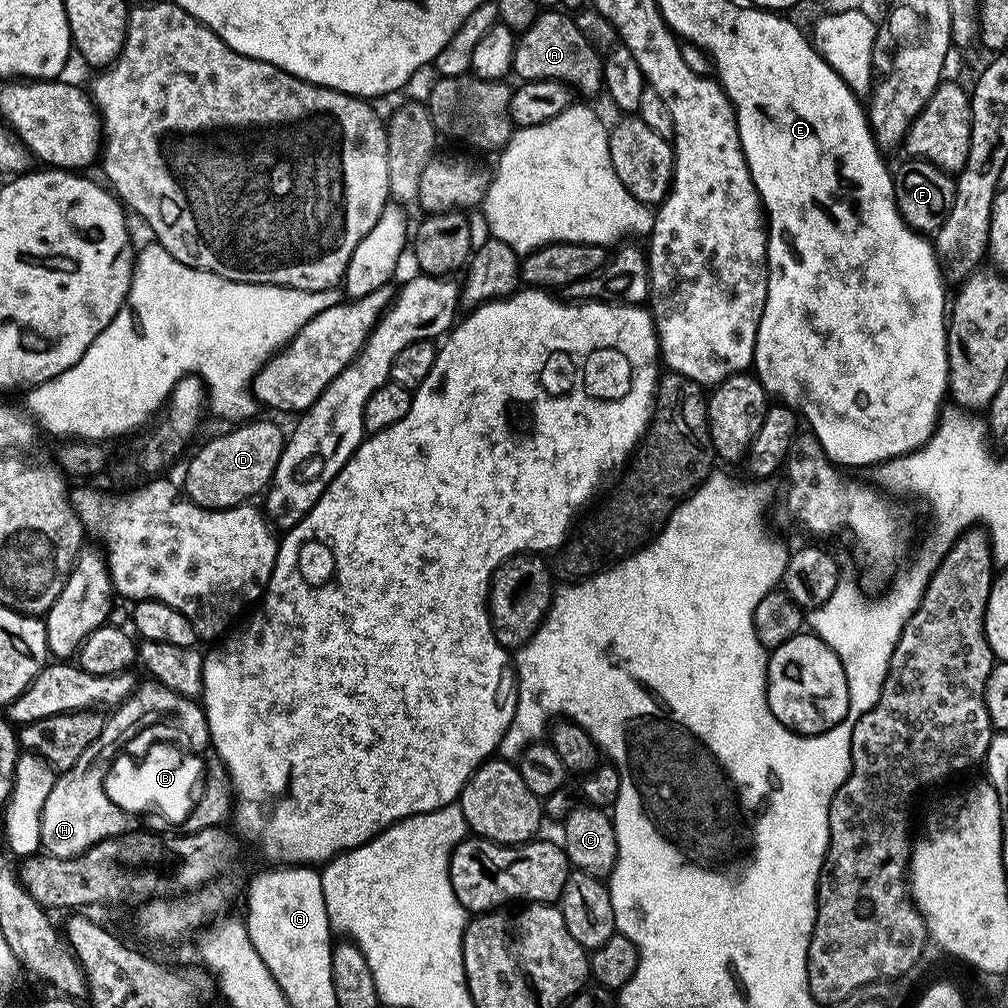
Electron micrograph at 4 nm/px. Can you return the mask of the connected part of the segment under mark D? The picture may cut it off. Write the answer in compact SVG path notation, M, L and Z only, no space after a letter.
M256 419L237 423L232 426L237 428L206 441L189 458L184 468L183 495L203 508L233 508L249 503L256 498L252 496L267 489L284 449L286 432L268 420Z

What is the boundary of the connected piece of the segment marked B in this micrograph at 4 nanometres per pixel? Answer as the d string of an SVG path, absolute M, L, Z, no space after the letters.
M161 740L138 761L128 753L117 754L105 774L104 784L108 798L123 812L135 814L156 807L170 823L183 825L197 799L203 772L204 759L201 755L184 752L167 740Z

